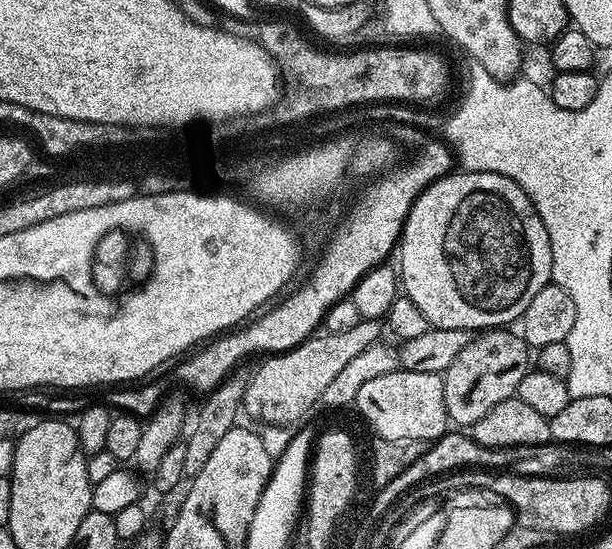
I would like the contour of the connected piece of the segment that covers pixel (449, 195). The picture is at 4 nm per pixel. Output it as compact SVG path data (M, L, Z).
M459 170L425 187L406 215L397 255L403 294L420 308L431 327L440 329L475 332L509 326L521 318L536 293L551 282L548 229L544 229L544 221L540 221L540 213L536 213L524 189L500 173Z

